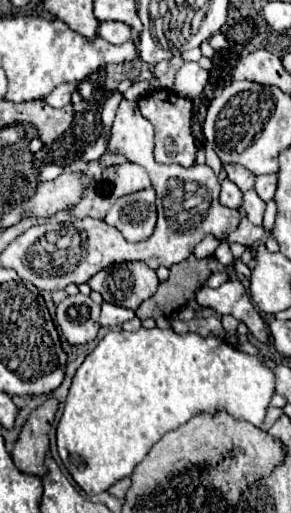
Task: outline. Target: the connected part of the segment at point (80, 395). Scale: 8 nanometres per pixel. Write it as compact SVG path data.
M140 328L138 332L110 330L98 346L86 356L76 370L62 418L56 428L58 454L62 464L72 474L74 482L90 496L108 490L120 478L132 474L134 466L144 460L148 450L170 430L188 422L200 412L228 412L254 426L262 426L270 398L274 394L274 376L260 358L240 352L214 336L200 338L194 332L176 334L170 328Z

